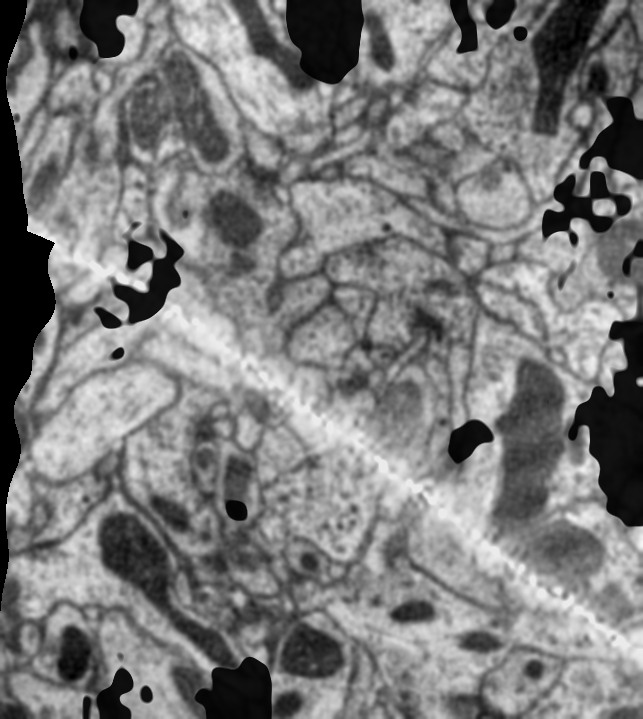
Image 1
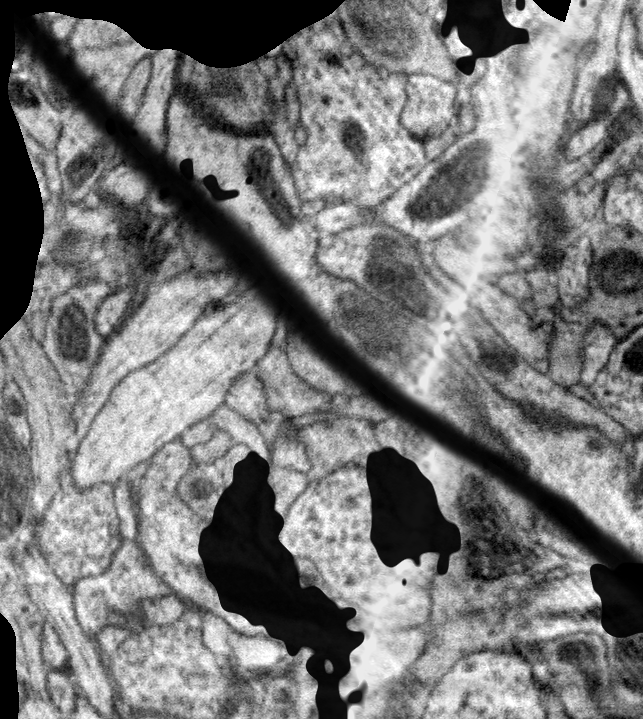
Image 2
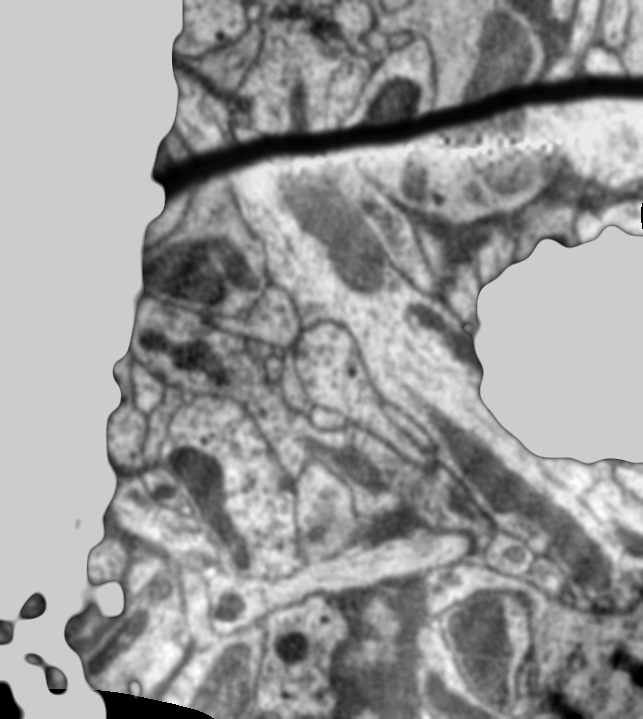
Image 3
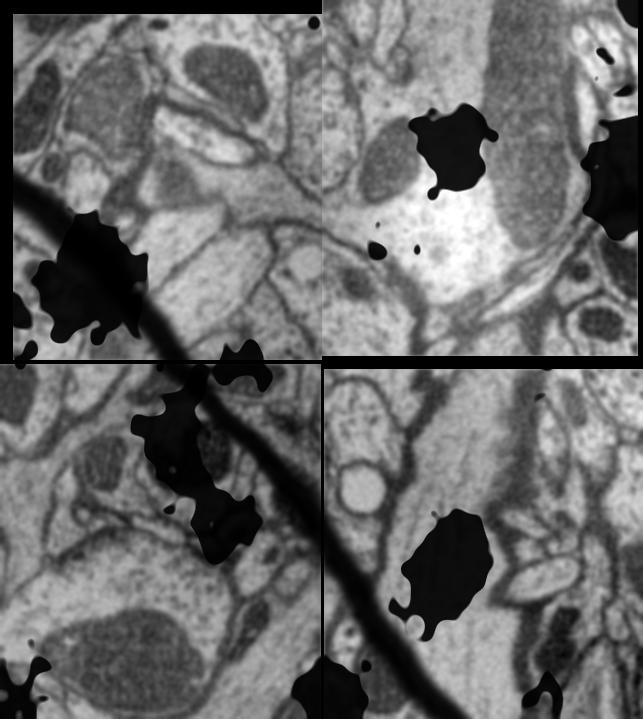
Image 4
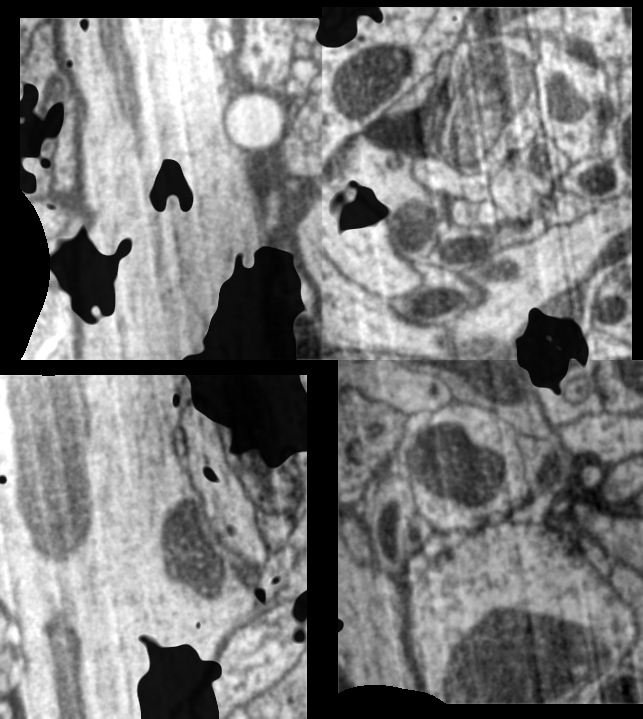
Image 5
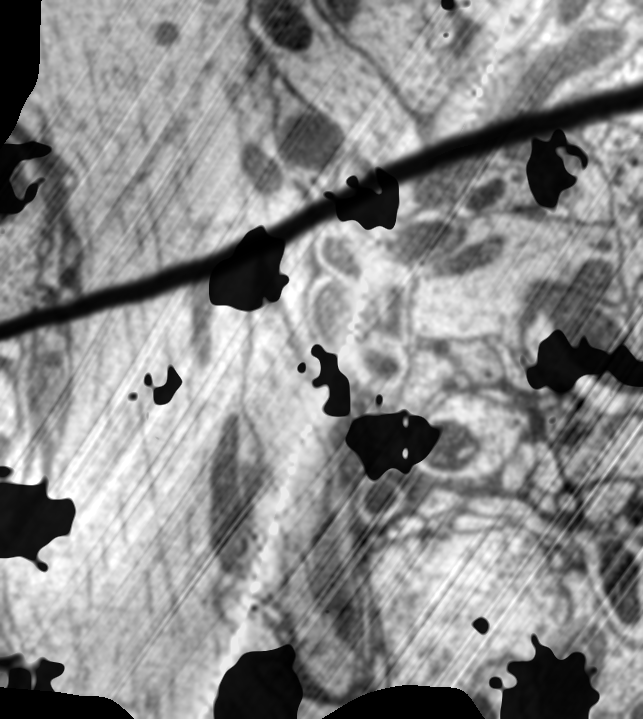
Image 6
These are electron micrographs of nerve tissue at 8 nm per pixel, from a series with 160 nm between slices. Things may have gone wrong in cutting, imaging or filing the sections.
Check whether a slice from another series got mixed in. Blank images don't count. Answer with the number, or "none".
none

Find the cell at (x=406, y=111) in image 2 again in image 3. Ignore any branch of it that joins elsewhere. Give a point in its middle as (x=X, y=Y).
(x=353, y=15)

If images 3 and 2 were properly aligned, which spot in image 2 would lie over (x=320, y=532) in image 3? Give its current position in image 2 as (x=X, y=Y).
(x=475, y=574)

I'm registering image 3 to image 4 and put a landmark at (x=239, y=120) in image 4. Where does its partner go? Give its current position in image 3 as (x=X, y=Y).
(x=215, y=100)

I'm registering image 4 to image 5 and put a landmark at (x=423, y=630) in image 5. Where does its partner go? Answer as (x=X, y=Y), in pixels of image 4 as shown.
(x=238, y=639)

